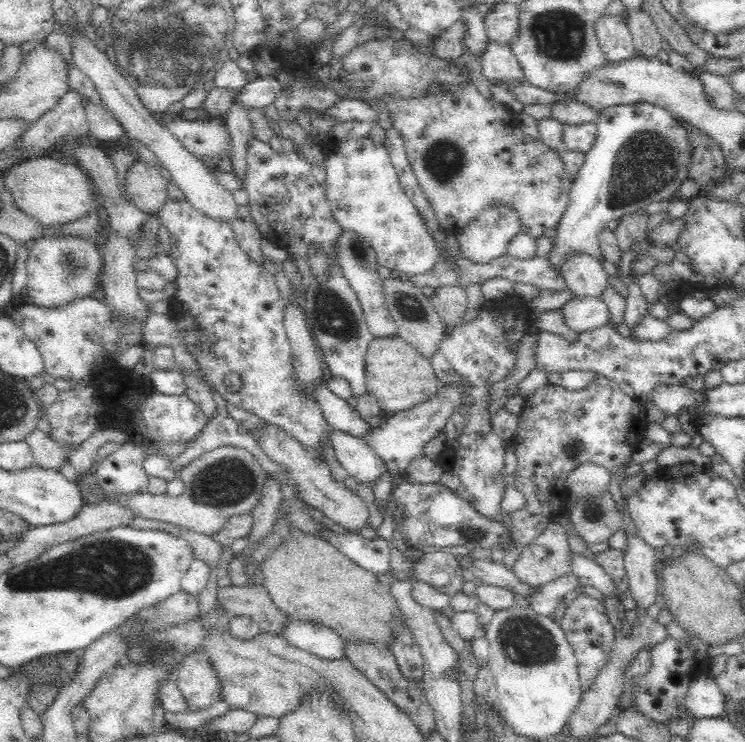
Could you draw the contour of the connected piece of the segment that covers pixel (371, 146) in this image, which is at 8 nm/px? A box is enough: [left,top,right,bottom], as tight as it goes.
[314,136,439,275]

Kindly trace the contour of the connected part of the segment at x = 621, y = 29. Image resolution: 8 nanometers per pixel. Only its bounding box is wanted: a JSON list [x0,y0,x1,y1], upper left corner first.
[596,15,636,64]

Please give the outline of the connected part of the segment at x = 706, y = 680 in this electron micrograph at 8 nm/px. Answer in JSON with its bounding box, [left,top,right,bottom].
[688,675,726,719]

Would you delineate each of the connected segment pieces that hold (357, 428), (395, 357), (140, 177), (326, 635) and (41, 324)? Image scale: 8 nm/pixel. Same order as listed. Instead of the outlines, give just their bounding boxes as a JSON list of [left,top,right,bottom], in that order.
[[316,384,369,438],[364,336,441,414],[123,160,171,217],[284,622,349,659],[8,297,206,456]]

